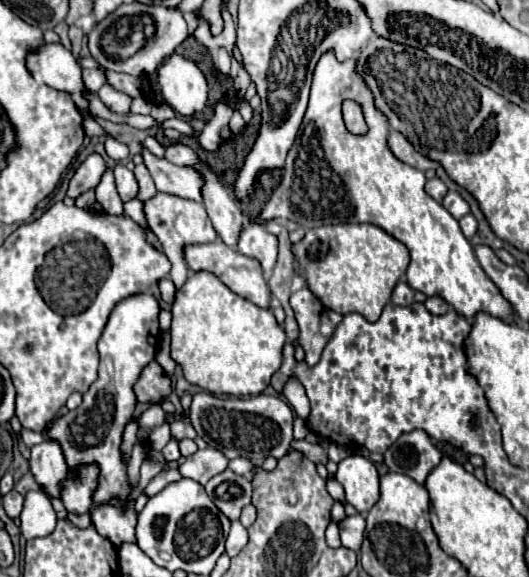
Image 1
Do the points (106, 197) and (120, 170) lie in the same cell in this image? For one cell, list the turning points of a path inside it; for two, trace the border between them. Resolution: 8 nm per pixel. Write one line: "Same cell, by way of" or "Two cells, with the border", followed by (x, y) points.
Two cells, with the border (113, 168), (116, 188), (119, 192), (119, 195), (121, 196), (121, 199), (124, 202)

